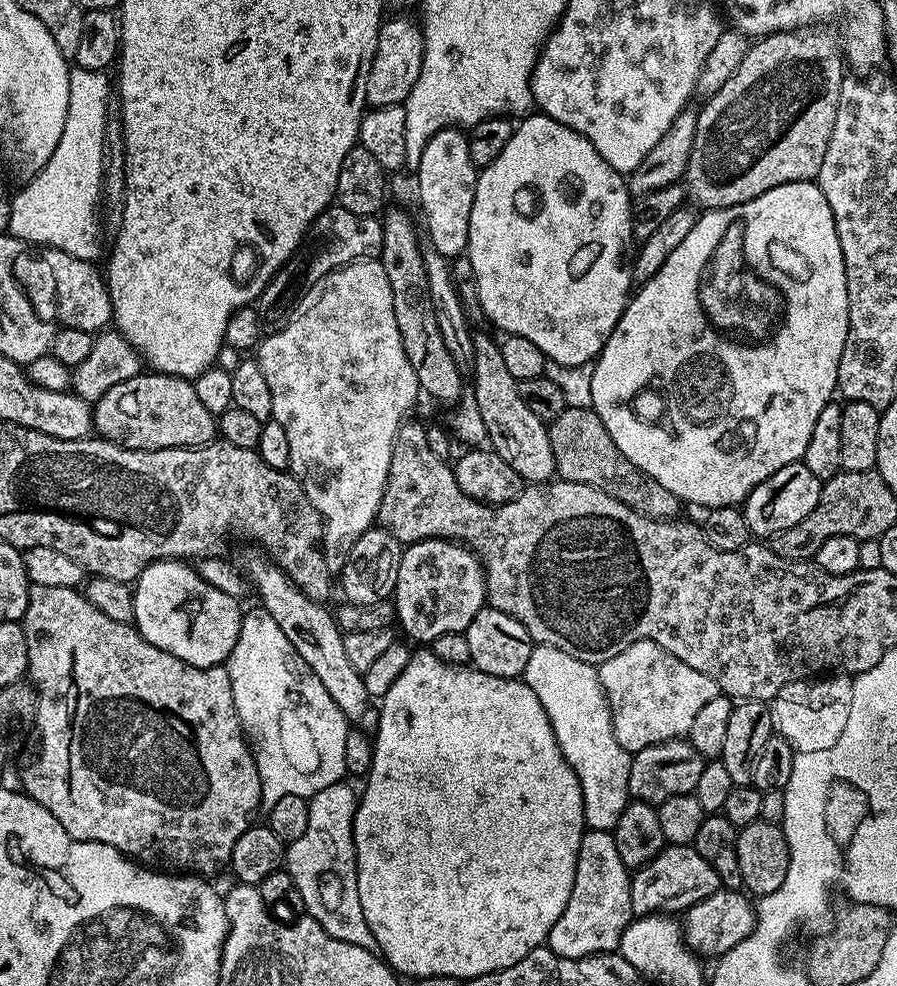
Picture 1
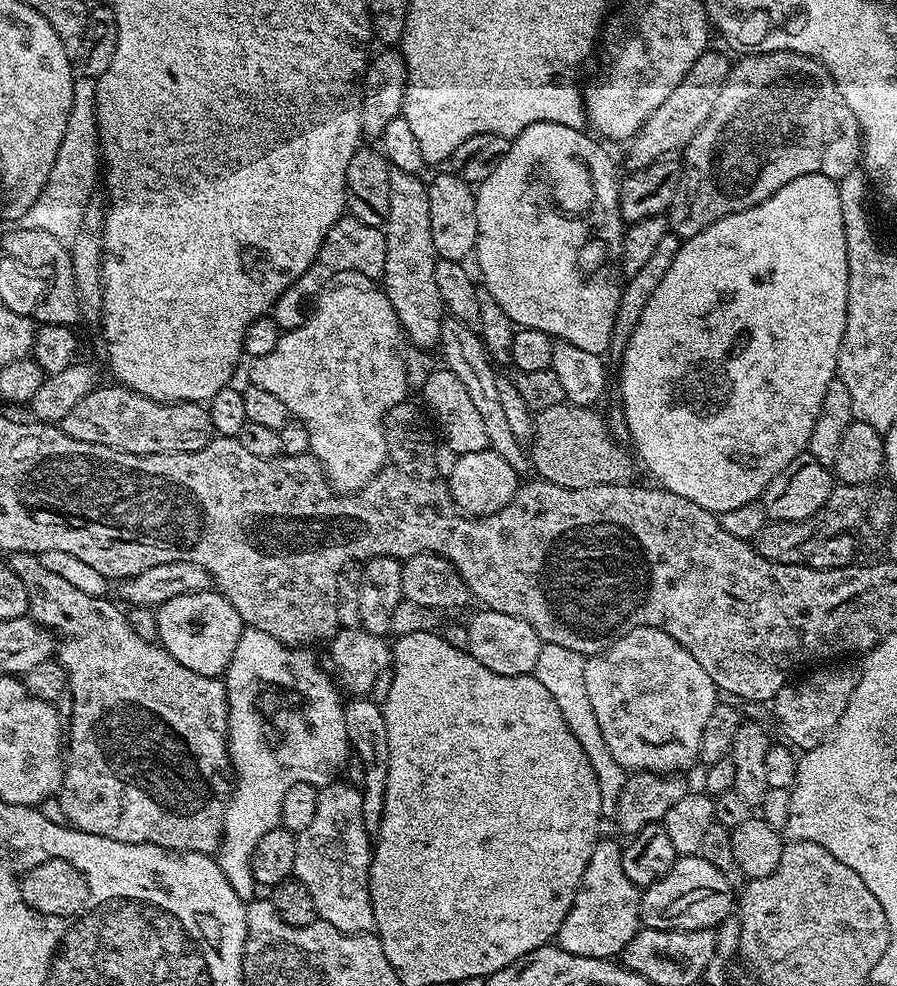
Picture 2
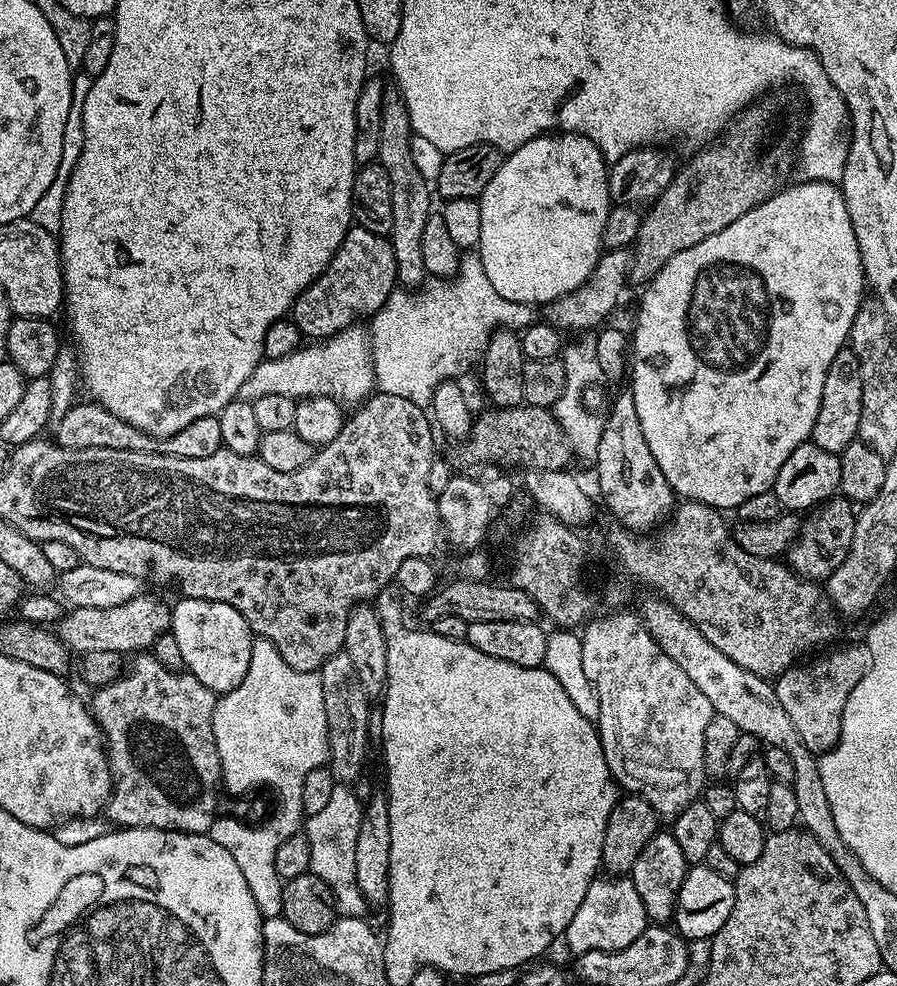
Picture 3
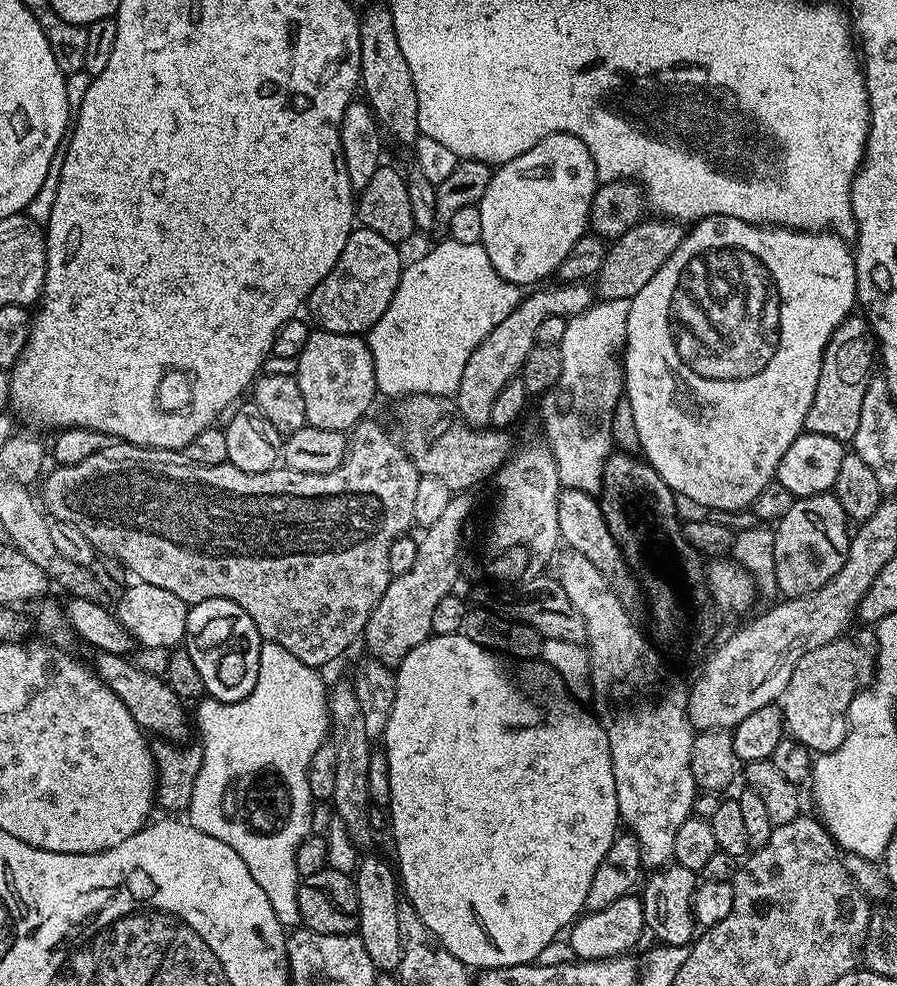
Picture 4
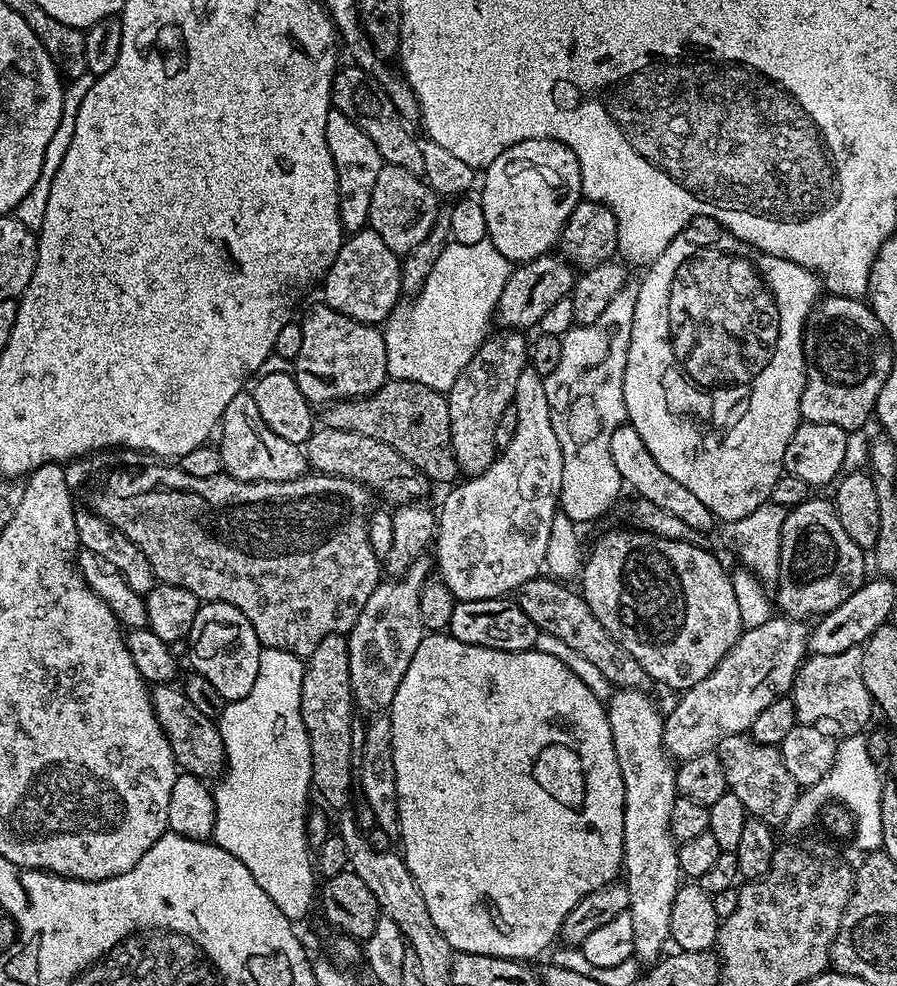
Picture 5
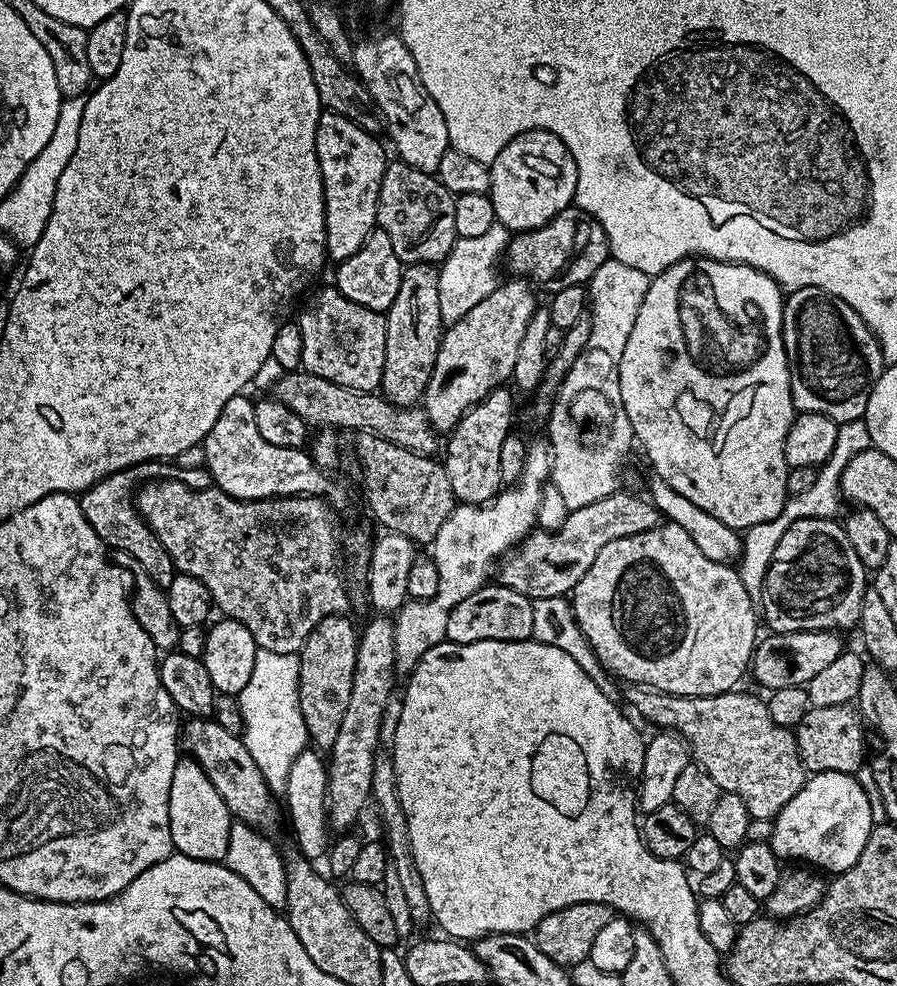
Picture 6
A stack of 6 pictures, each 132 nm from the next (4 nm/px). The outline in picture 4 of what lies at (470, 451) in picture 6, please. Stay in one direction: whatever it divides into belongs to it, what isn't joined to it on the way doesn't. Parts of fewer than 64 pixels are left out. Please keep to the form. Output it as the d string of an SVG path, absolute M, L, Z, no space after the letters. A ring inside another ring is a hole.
M556 282L553 288L540 286L521 299L520 304L495 326L494 330L483 338L481 344L470 356L469 362L462 373L461 381L454 399L456 411L460 417L474 428L482 428L490 425L490 409L494 406L494 398L502 394L502 386L506 382L519 377L522 366L526 362L526 354L536 345L538 326L545 318L555 316L569 317L574 314L582 314L594 303L594 292L584 282Z

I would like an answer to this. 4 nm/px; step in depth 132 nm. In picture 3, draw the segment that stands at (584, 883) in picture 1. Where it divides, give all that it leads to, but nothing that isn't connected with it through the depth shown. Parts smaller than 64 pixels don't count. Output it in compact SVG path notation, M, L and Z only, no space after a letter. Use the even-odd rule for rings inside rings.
M597 878L592 881L590 890L586 890L586 898L582 898L582 906L578 906L574 918L570 918L570 926L564 931L563 939L568 940L572 954L590 950L622 950L650 926L646 906L642 906L642 898L638 898L634 882L630 878L604 879L608 880Z

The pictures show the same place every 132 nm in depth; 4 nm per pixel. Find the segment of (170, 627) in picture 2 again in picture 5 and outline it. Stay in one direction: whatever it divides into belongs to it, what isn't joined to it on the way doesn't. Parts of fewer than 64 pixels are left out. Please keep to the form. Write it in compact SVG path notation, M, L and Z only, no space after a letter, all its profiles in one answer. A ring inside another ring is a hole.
M217 600L201 603L186 639L189 643L187 663L191 671L207 678L218 689L218 694L222 694L225 702L241 700L250 694L250 686L254 686L254 678L258 678L258 658L262 645L254 634L254 626L250 626L242 610Z

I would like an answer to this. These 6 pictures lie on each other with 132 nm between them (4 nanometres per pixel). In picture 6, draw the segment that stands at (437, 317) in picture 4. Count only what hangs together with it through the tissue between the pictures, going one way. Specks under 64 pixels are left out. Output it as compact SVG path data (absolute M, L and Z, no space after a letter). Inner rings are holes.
M499 221L479 237L457 237L455 246L439 267L439 310L445 323L449 324L462 318L471 307L482 302L487 294L496 289L500 280L497 270L498 262L500 260L501 263L511 237L512 233Z

